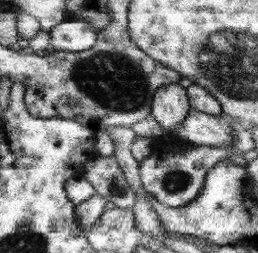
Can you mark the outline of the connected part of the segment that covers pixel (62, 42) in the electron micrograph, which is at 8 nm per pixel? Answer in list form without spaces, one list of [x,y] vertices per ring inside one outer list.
[[[72,18],[62,22],[51,30],[54,51],[82,52],[90,50],[98,40],[99,34],[95,28],[86,20]]]

